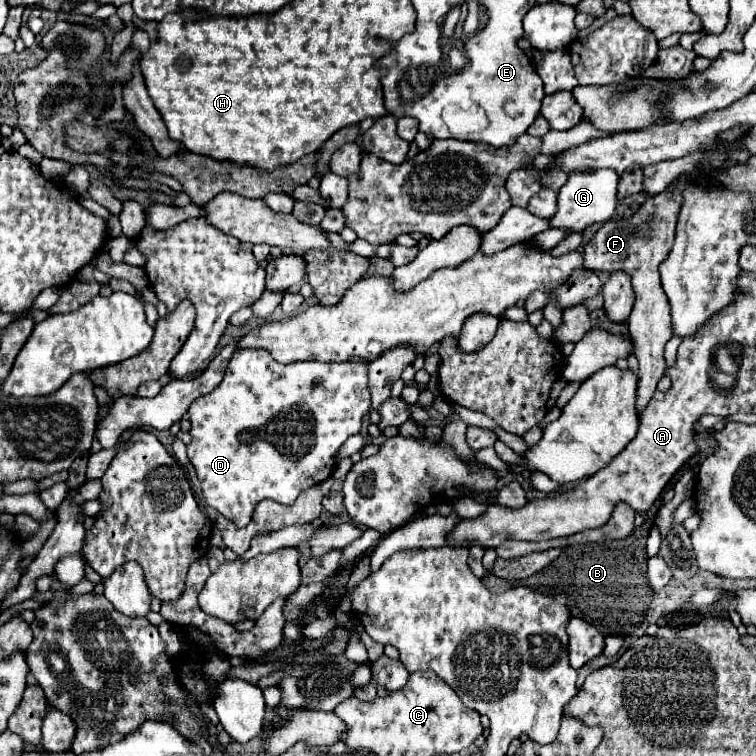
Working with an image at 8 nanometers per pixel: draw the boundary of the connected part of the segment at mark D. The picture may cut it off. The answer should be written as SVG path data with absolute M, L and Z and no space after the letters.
M247 348L247 350L237 350L231 360L229 360L229 368L225 372L225 378L223 382L207 396L203 398L197 398L191 406L189 406L189 416L191 416L191 444L187 446L187 456L191 460L191 464L195 466L197 470L197 476L201 480L201 488L203 488L203 496L207 500L207 504L215 510L219 510L227 520L231 520L235 526L243 528L251 522L251 516L253 516L253 510L255 506L269 498L269 500L275 500L279 504L293 504L297 500L297 496L307 490L309 486L315 486L315 484L321 484L323 480L327 480L335 466L337 466L337 460L335 460L335 454L337 450L341 448L341 444L357 434L361 430L361 422L363 422L363 416L367 414L367 410L371 408L371 394L369 394L369 384L367 384L367 364L365 362L341 362L341 364L323 364L323 362L295 362L295 364L279 364L275 362L269 352L265 350L255 350L255 348Z

